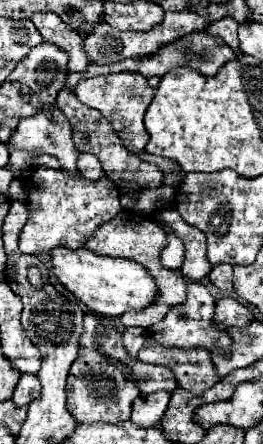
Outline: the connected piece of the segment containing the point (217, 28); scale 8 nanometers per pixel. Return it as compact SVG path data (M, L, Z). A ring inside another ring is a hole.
M225 17L221 21L211 23L205 29L207 35L219 35L225 39L225 43L235 51L235 55L239 55L239 43L237 43L237 21L233 17Z

